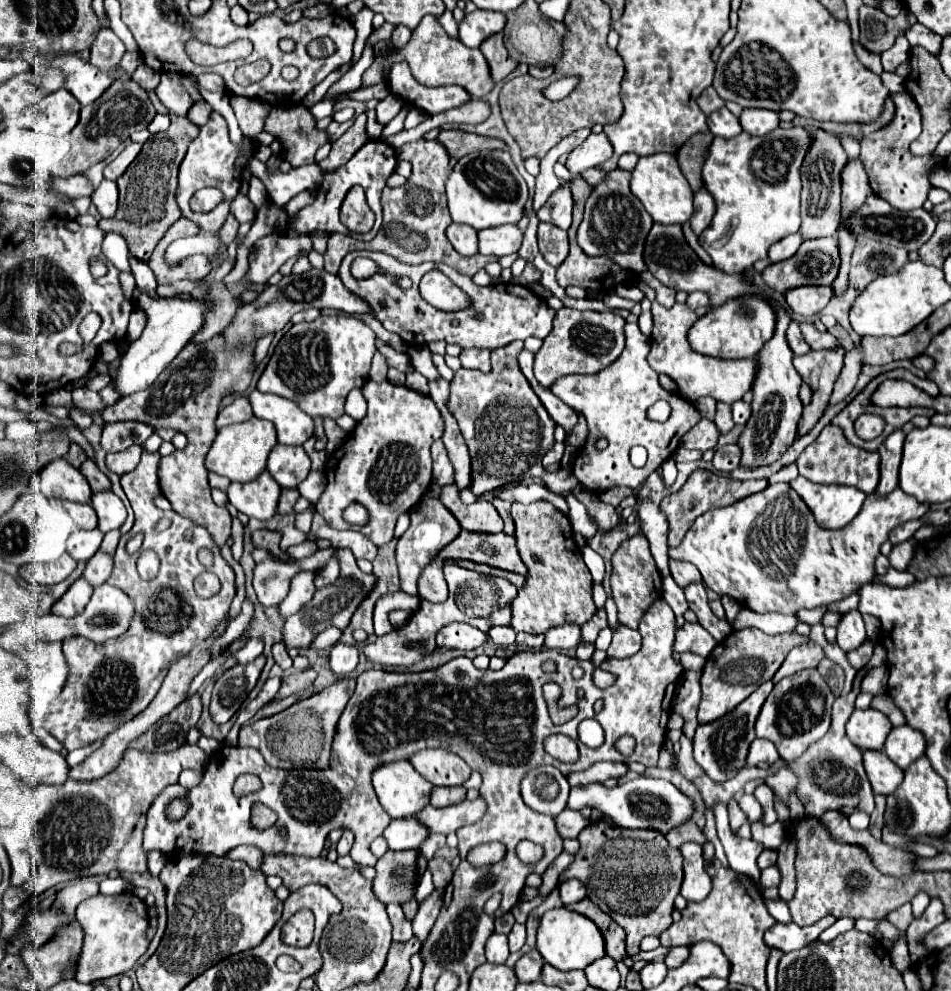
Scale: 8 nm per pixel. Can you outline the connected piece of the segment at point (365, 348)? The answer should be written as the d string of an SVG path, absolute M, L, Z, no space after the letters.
M319 315L311 323L293 325L283 335L257 383L257 389L263 393L275 393L295 401L311 417L339 419L345 413L347 393L355 387L363 387L363 383L367 381L373 353L375 353L375 333L361 319L349 315L337 315L337 317Z

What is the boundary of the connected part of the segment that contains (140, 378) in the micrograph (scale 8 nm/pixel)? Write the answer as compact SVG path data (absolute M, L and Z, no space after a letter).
M137 289L133 293L133 299L135 299L137 307L147 313L147 327L143 329L139 339L131 341L129 349L121 357L121 363L117 367L117 375L113 377L113 387L119 393L119 397L133 395L133 393L143 391L153 385L153 381L159 377L159 373L179 355L179 351L187 345L187 341L201 327L203 313L209 305L209 303L199 303L195 299L189 299L189 301L151 299L147 295L141 295Z

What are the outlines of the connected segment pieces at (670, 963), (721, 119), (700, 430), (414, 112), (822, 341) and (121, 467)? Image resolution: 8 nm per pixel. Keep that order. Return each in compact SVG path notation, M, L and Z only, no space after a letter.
M685 945L671 947L667 957L665 957L665 963L667 963L667 967L673 969L673 967L679 967L687 957L689 957L689 947L685 947Z
M721 107L719 111L711 113L707 117L707 125L715 137L727 137L729 139L729 137L735 137L741 133L739 119L727 107Z
M703 417L693 429L689 429L689 431L683 435L681 443L683 443L687 449L707 451L707 449L711 449L711 447L717 445L719 437L721 437L721 433L719 433L719 429L715 427L715 423Z
M411 109L409 111L409 115L407 115L407 119L405 119L405 129L411 129L411 127L415 127L415 125L419 125L423 119L427 119L429 115L425 113L425 111L419 111L419 109Z
M799 323L799 327L811 349L833 349L837 345L837 339L829 331L819 333L813 323Z
M131 445L127 451L109 453L105 463L107 463L109 471L115 471L117 475L123 475L123 473L129 473L129 471L133 471L137 467L139 457L141 457L141 447L139 445Z

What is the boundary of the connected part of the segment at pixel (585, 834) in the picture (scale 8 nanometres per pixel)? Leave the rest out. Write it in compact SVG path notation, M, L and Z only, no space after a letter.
M595 821L579 833L579 851L575 861L563 871L561 881L579 879L587 887L587 897L607 911L627 933L627 953L639 953L639 943L647 935L661 935L671 925L673 901L683 881L683 857L669 847L657 829L609 827Z

